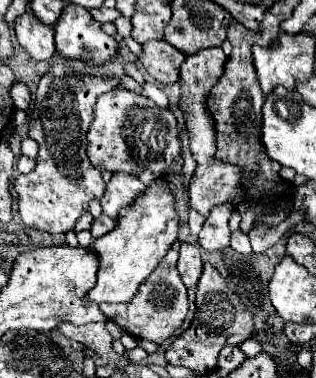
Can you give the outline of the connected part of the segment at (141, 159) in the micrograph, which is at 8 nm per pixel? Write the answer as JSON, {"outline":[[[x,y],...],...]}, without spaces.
{"outline":[[[122,86],[102,94],[94,104],[94,120],[86,134],[88,158],[98,170],[126,172],[138,176],[148,168],[154,176],[172,172],[174,160],[180,154],[176,118],[170,110],[160,108],[144,94],[136,94]]]}

